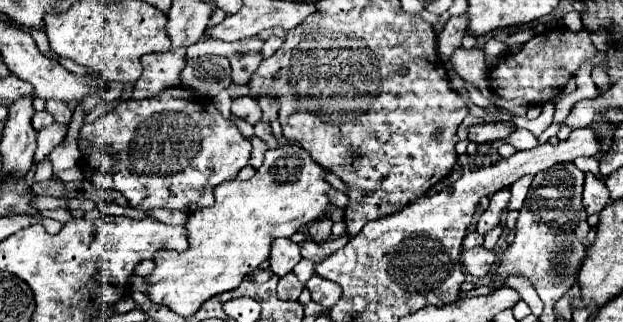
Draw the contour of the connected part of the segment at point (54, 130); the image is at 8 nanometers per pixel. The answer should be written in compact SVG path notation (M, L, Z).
M53 123L47 129L41 129L41 133L37 133L37 151L35 151L35 163L43 161L49 157L49 153L63 141L63 137L67 135L67 127L59 127L57 123Z

